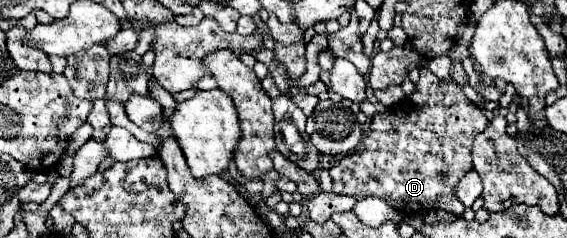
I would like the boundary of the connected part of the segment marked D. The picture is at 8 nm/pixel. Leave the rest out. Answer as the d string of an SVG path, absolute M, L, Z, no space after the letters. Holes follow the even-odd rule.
M422 68L420 80L424 80L424 92L416 90L412 96L406 96L392 110L388 110L384 114L376 114L372 118L370 134L366 134L366 138L362 142L362 148L358 148L356 152L352 152L332 164L330 176L334 178L334 192L352 196L356 200L368 198L368 196L384 198L390 206L394 206L402 214L444 208L444 210L454 212L456 216L462 216L464 206L456 198L454 188L460 182L460 178L472 168L472 156L470 156L472 140L476 134L480 134L488 126L486 108L474 106L466 98L460 84L456 84L452 80L442 82L428 68ZM440 172L444 172L448 176L446 184L440 184L436 180L436 174L440 174Z

